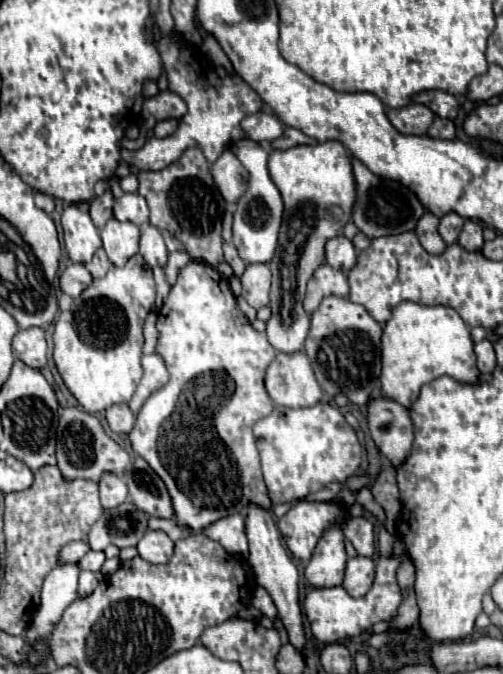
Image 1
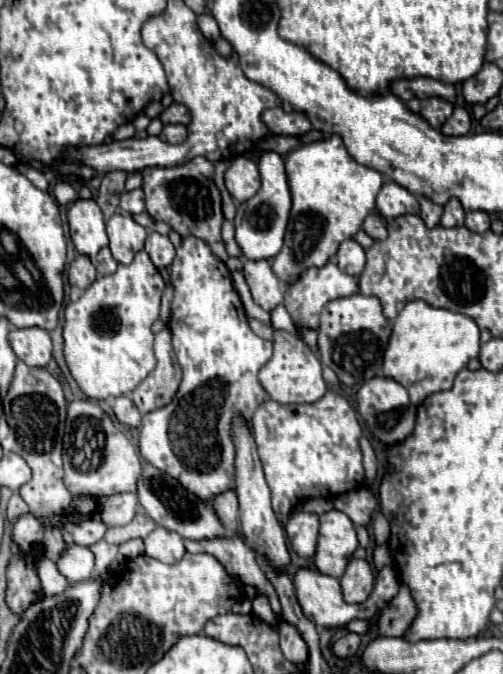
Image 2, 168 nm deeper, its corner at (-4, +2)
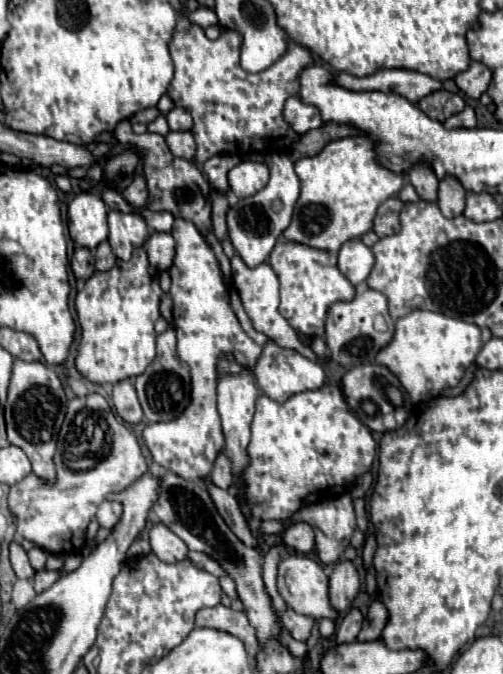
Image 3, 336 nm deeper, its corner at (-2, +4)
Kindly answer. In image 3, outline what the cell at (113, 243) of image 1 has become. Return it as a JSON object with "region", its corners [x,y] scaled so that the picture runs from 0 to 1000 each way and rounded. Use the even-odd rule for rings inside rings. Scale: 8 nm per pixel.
{"region":[[[217,315],[217,362],[237,386],[256,386],[264,368],[292,356],[292,332],[272,318]]]}

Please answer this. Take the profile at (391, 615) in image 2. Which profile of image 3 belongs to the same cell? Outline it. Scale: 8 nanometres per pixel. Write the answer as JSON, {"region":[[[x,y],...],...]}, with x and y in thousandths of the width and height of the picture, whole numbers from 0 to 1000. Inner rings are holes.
{"region":[[[746,890],[734,899],[734,911],[730,911],[726,923],[722,923],[722,935],[714,941],[714,950],[726,953],[726,950],[750,950],[750,947],[757,947],[757,938],[769,929],[769,923],[773,923],[769,902],[753,890]]]}

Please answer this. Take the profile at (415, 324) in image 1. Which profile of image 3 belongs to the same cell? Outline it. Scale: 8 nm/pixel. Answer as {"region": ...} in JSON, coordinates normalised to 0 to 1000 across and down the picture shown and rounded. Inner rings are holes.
{"region":[[[821,460],[785,478],[785,499],[750,525],[750,540],[769,543],[797,564],[821,596],[841,596],[869,591],[889,576],[905,576],[952,519],[956,490],[944,481],[873,463]]]}

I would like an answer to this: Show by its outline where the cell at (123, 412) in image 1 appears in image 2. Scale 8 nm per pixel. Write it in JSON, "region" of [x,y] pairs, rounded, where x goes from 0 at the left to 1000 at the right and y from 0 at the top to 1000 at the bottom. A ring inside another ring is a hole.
{"region":[[[252,588],[229,591],[225,611],[229,611],[237,626],[245,626],[252,632],[264,632],[264,635],[280,632],[280,614],[276,614],[276,608],[268,608],[268,599],[260,596],[260,591],[252,591]]]}

